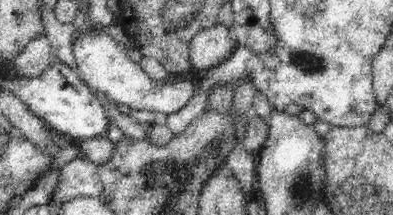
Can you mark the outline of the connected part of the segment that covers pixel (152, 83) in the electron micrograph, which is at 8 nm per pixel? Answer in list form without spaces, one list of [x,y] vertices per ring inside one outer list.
[[[84,27],[81,38],[79,34],[75,44],[72,44],[72,50],[75,57],[74,70],[81,79],[91,85],[93,92],[107,96],[116,105],[125,104],[131,110],[171,115],[190,104],[195,94],[195,84],[186,74],[169,75],[162,81],[150,78],[139,63],[129,59],[127,50],[122,49],[109,34],[98,28]]]

